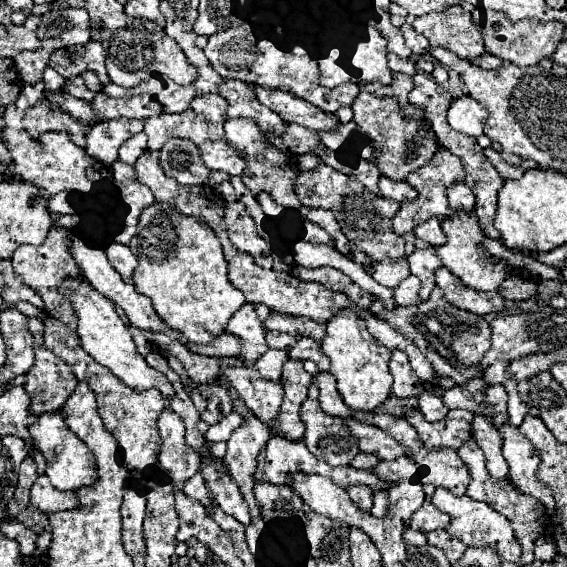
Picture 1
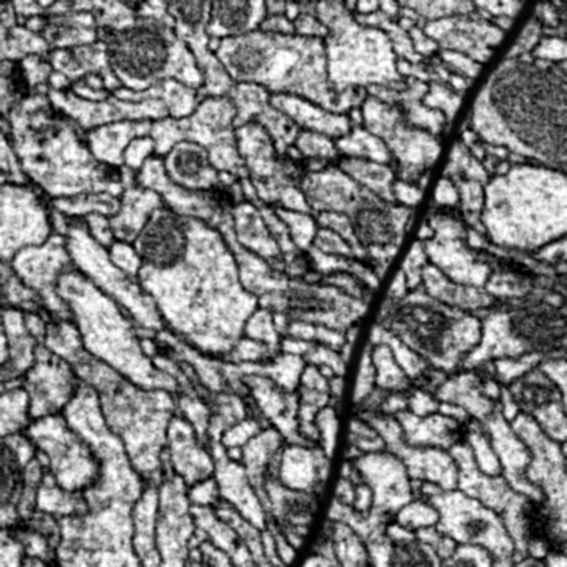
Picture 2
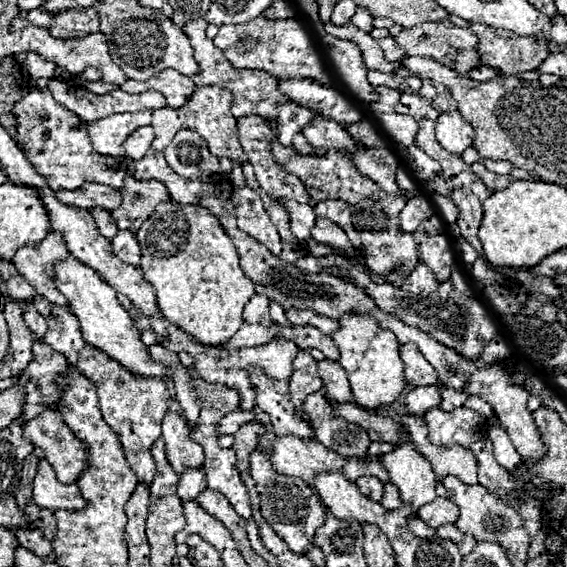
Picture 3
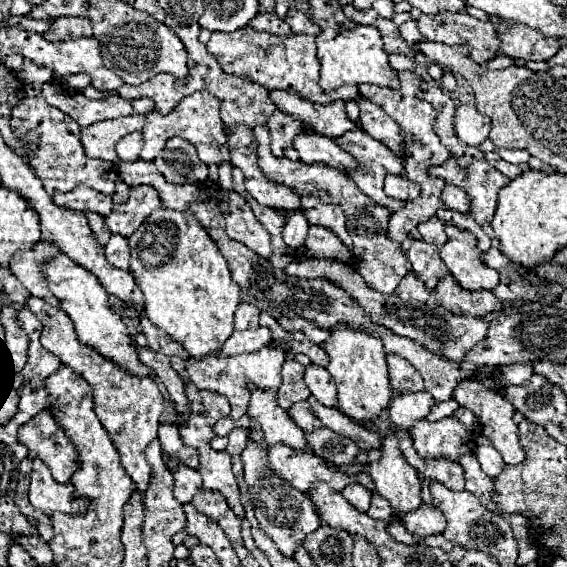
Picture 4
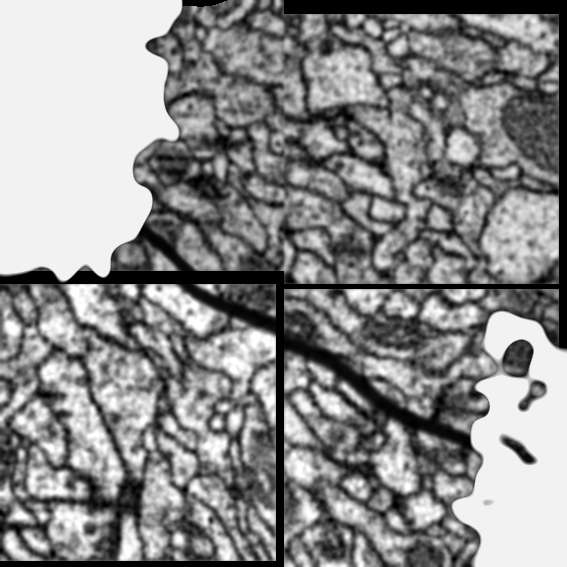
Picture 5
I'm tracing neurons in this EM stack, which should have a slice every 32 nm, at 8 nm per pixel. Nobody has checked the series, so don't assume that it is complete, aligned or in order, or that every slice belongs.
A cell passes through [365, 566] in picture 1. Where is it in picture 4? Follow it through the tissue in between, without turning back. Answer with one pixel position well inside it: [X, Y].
[368, 566]

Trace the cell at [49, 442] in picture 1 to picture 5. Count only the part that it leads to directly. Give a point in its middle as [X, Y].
[37, 422]

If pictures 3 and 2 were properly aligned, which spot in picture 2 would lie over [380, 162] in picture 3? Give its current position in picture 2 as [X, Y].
[378, 176]

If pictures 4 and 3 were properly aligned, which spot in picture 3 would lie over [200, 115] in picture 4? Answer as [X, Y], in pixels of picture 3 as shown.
[209, 108]

